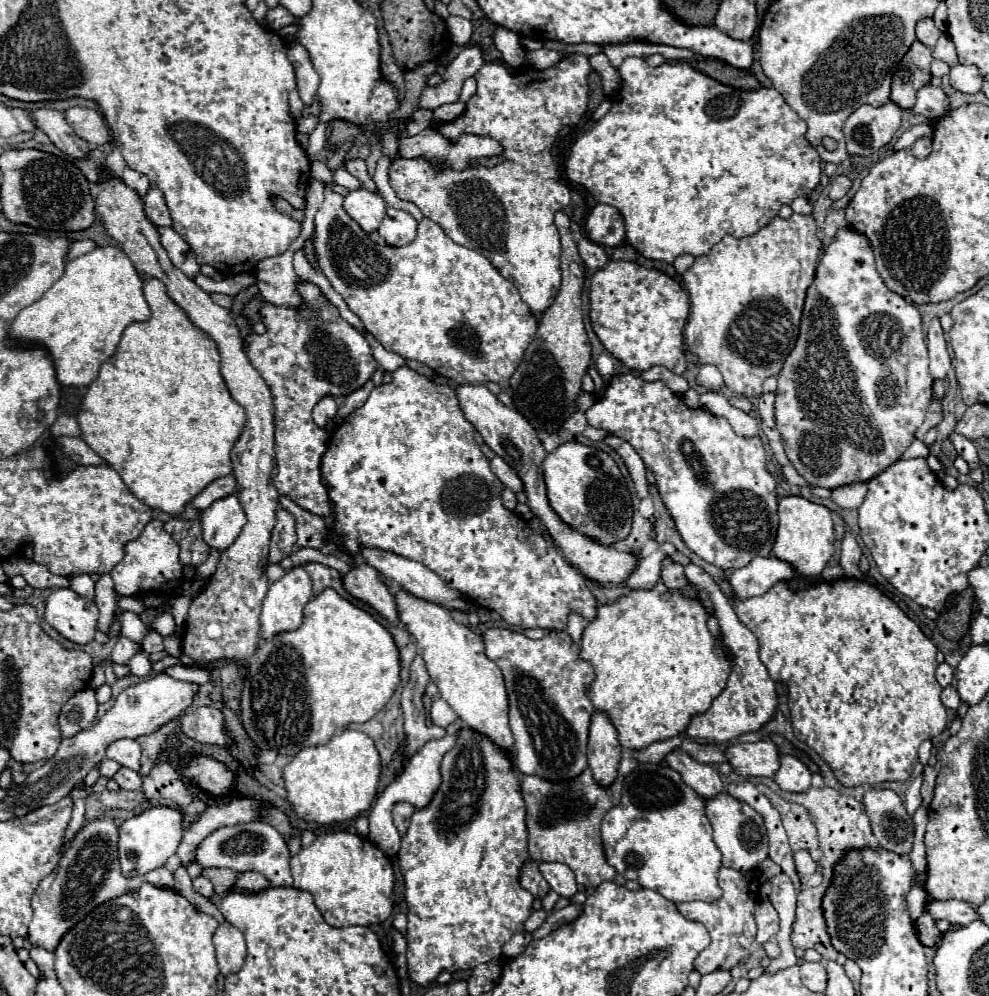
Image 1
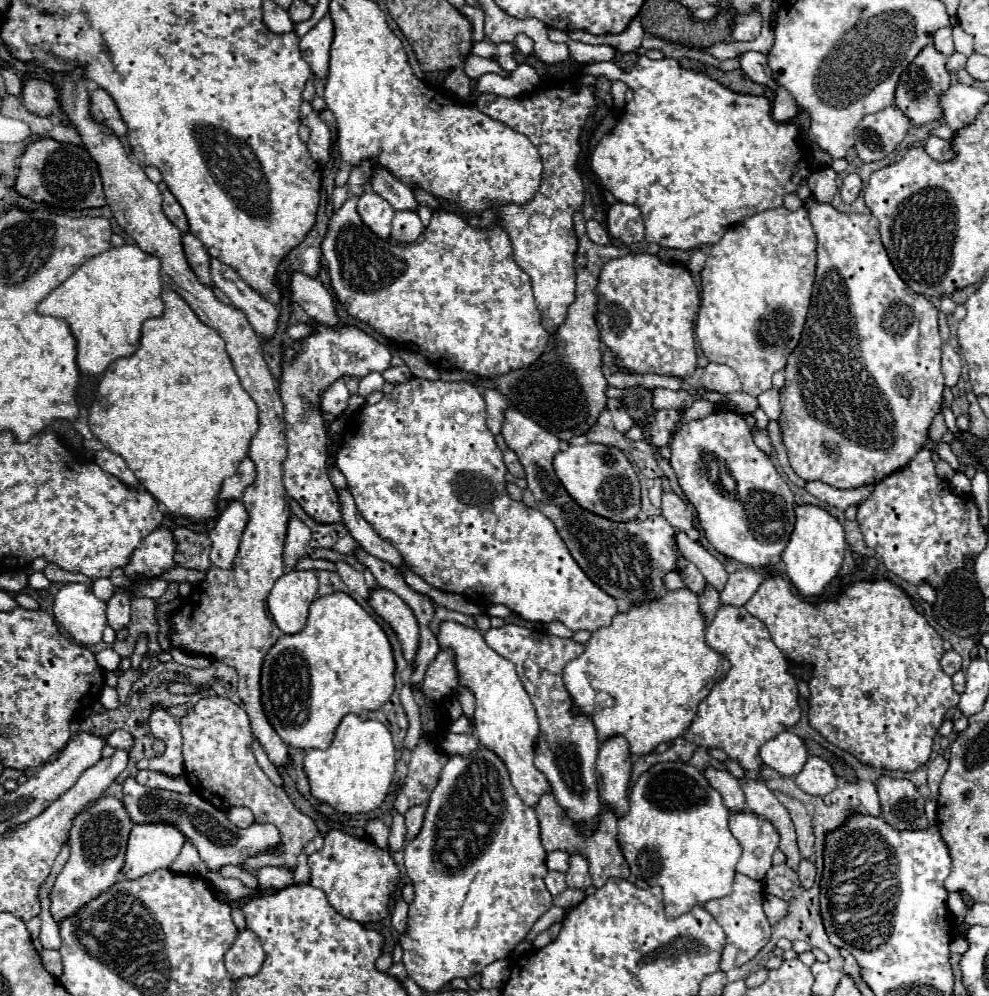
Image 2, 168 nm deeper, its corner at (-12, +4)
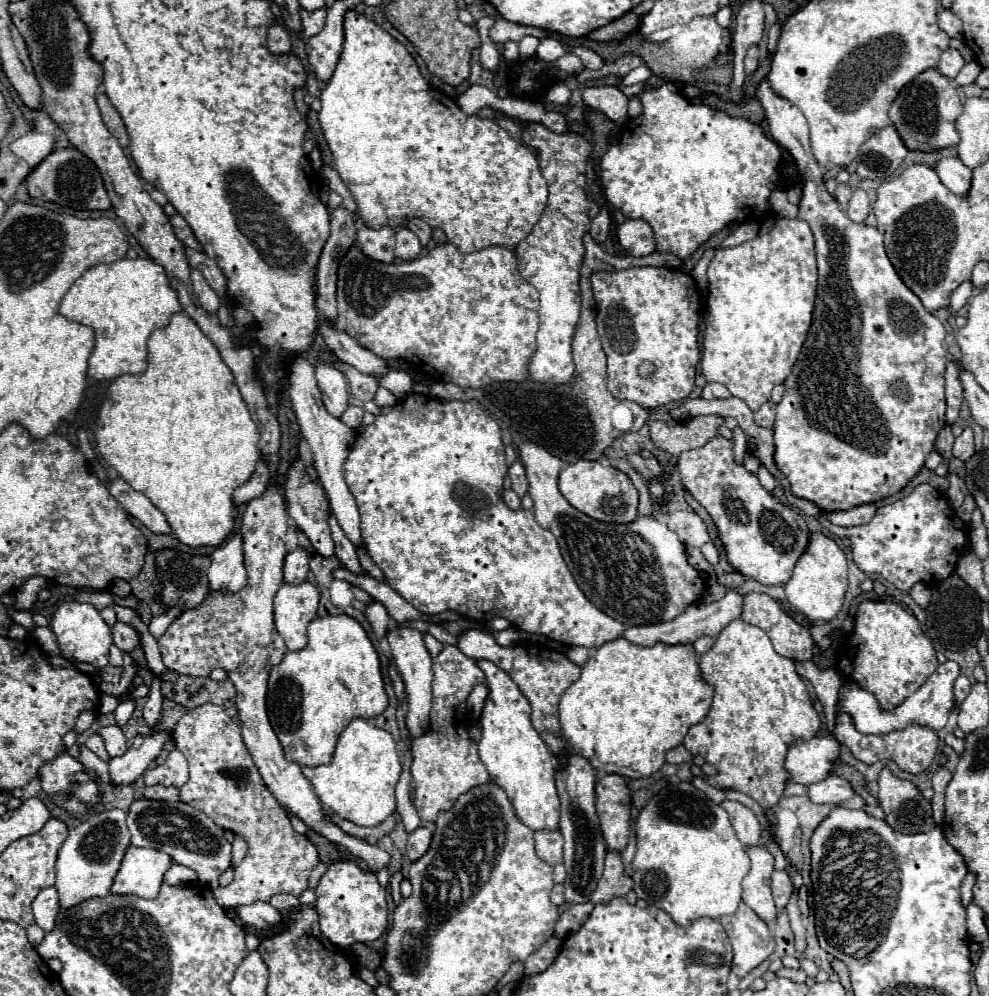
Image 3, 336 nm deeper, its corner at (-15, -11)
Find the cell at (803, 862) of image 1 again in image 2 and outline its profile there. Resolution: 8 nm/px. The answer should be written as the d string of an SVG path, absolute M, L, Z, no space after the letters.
M802 860L800 868L798 868L798 878L800 878L800 886L804 890L808 890L814 884L814 878L816 878L816 866L808 860Z

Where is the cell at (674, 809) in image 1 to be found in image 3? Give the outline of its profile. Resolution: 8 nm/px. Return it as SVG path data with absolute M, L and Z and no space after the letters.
M673 783L655 793L637 815L635 835L637 853L631 861L631 877L635 881L633 889L639 899L645 899L649 905L663 909L677 925L691 925L699 917L719 919L737 911L737 905L741 901L741 881L749 871L745 845L737 839L727 811L721 805L713 803L693 783Z

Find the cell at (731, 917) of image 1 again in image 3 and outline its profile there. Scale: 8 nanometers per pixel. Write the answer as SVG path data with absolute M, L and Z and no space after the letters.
M743 901L733 915L719 919L733 947L733 967L737 977L745 977L775 951L775 939L767 923Z

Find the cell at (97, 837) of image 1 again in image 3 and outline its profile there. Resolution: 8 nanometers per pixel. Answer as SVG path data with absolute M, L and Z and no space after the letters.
M109 809L103 813L91 815L87 821L69 831L63 847L57 857L57 891L61 909L71 909L85 899L91 897L107 897L111 893L111 885L121 867L123 855L129 843L129 831L125 825L125 811Z

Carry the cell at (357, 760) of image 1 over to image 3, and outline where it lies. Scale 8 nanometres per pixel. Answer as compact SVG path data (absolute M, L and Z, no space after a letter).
M353 719L339 735L333 761L313 771L311 783L321 803L355 825L379 825L395 811L395 783L401 775L397 745L385 729L377 729L365 719Z

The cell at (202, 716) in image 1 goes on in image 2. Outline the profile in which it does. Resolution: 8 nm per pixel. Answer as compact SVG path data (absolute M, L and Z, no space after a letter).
M208 696L196 702L192 710L182 716L180 728L184 738L184 770L194 792L204 796L220 810L228 810L232 806L246 806L252 810L258 824L274 824L280 832L278 846L266 848L264 852L250 856L248 860L244 860L242 868L252 876L256 876L258 870L264 866L292 870L296 866L298 854L316 836L318 828L310 816L304 816L300 810L294 808L284 788L274 786L256 764L250 748L254 738L250 732L248 714L228 698Z

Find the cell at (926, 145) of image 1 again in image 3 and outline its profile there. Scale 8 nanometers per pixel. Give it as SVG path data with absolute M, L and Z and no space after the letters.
M947 157L947 159L941 159L935 167L941 183L951 189L953 193L957 195L965 195L971 187L971 169L965 167L961 163L961 159L957 157Z

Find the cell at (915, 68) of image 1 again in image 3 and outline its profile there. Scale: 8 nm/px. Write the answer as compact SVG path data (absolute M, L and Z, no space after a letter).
M927 69L901 89L897 99L891 103L889 119L909 149L935 151L959 143L959 135L955 131L955 119L959 113L961 103L955 91L955 83L937 69Z

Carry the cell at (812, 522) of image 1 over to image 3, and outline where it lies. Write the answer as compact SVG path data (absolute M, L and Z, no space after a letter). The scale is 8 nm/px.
M811 533L807 549L799 557L791 573L791 579L785 583L789 605L813 621L833 619L843 605L845 589L847 589L847 557L843 549L831 537L823 533Z

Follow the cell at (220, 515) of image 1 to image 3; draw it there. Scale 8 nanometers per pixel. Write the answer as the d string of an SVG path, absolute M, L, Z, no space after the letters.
M239 533L231 535L211 553L207 577L211 591L235 593L247 583L247 573L243 567L243 539Z

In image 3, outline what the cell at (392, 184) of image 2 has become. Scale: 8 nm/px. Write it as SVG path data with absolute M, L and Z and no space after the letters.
M409 217L409 219L407 219L407 227L419 237L421 245L427 245L427 241L431 239L431 227L429 227L425 221L421 221L421 219L417 219L417 217Z

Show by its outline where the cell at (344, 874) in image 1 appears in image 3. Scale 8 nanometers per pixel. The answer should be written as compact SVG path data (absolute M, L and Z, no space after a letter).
M333 861L333 863L329 863L329 869L321 877L315 893L317 893L315 907L319 911L321 931L337 947L347 949L355 941L369 943L369 941L375 941L377 937L381 937L387 931L387 891L379 885L373 871L363 871L355 861Z

